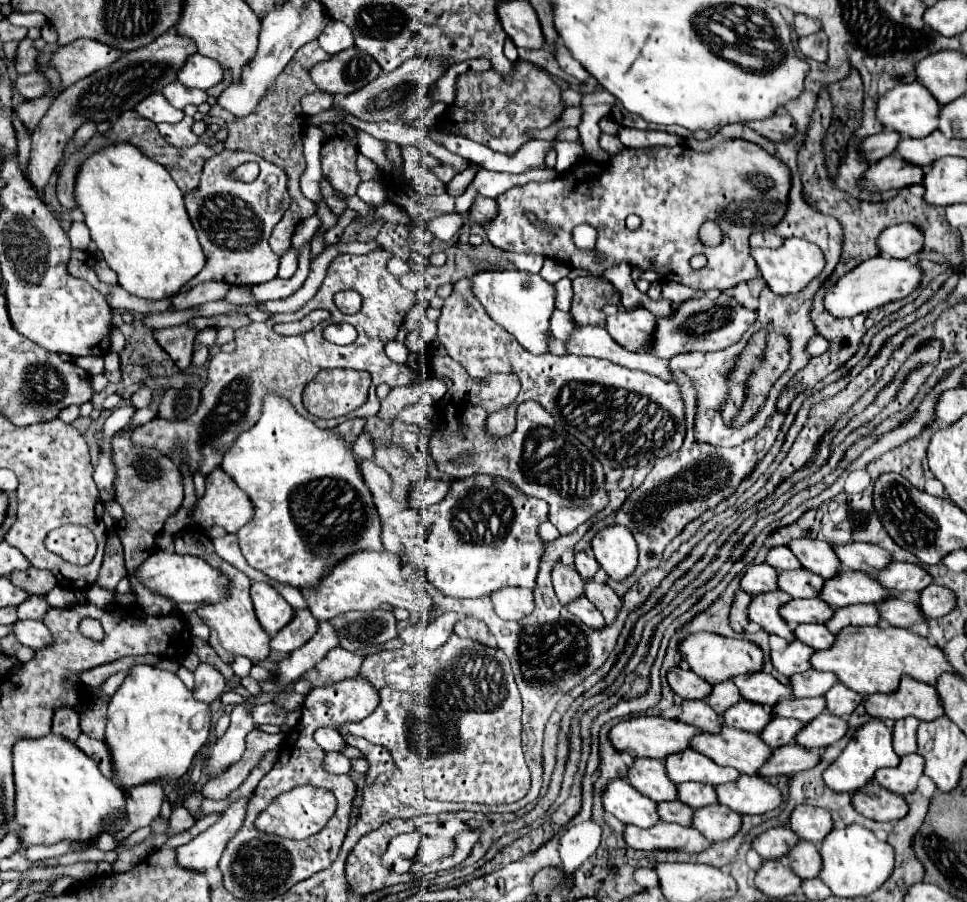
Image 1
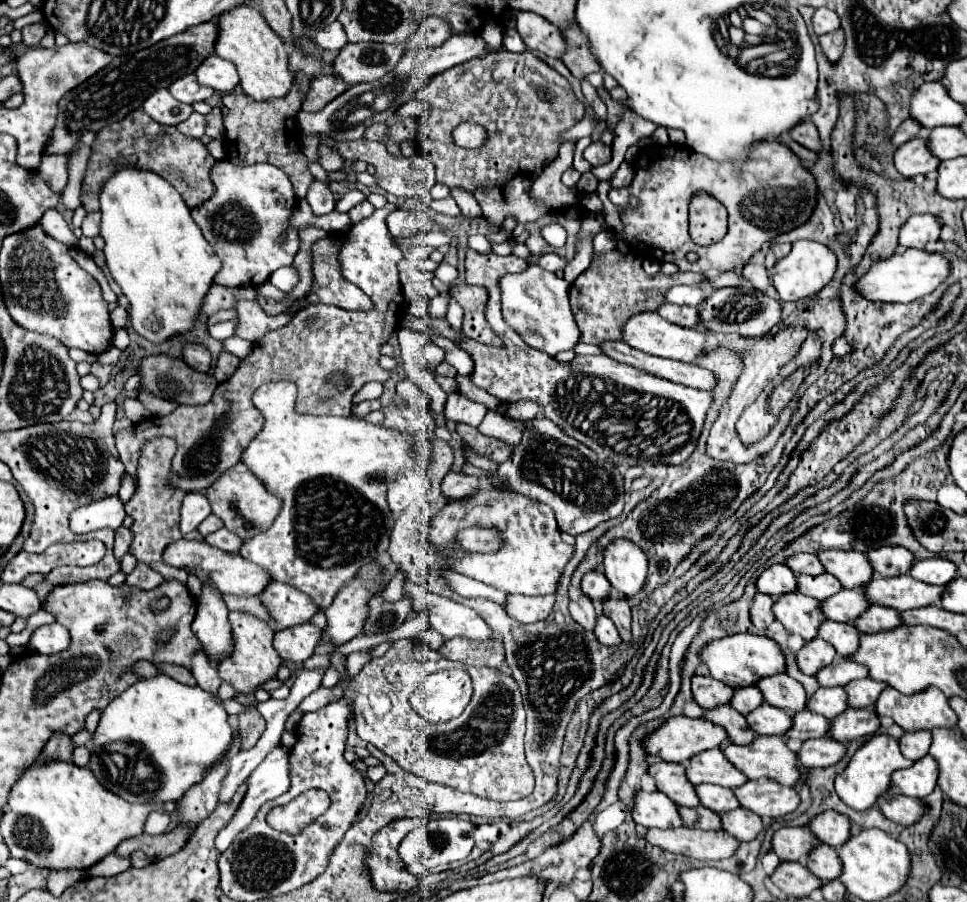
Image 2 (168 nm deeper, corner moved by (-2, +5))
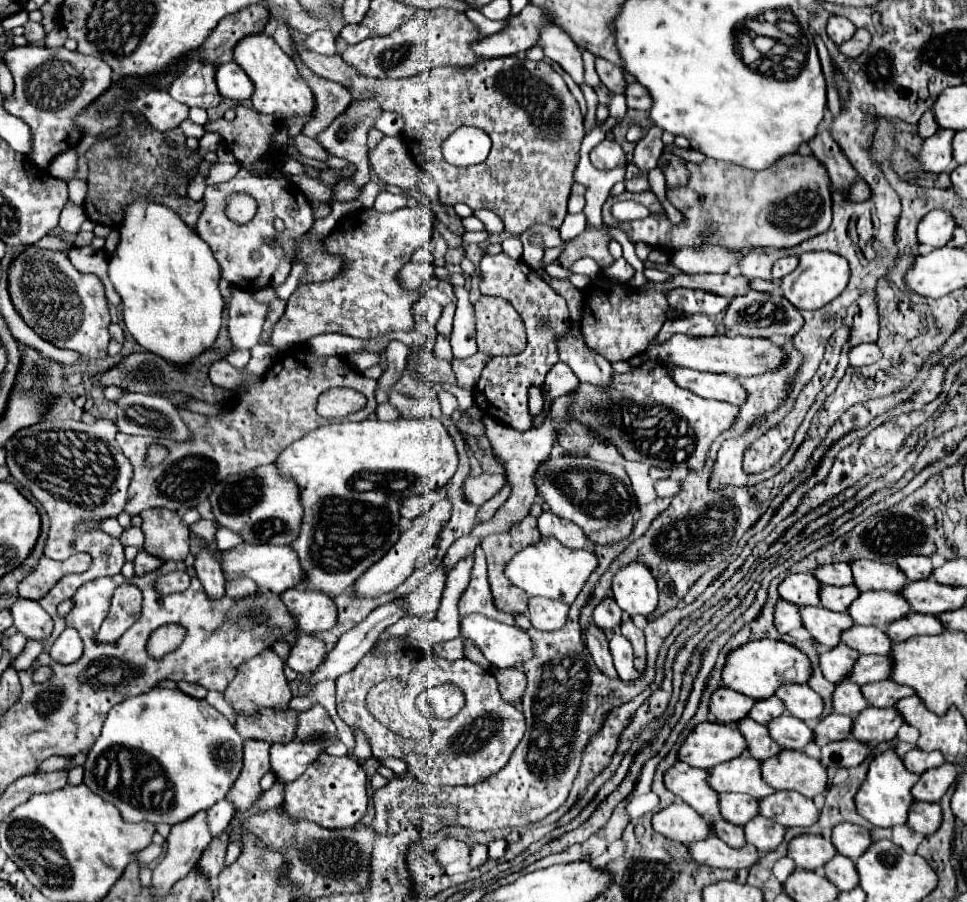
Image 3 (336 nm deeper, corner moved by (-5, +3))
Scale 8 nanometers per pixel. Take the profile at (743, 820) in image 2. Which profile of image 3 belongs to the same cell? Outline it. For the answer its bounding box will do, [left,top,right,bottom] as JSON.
[742,815,786,853]

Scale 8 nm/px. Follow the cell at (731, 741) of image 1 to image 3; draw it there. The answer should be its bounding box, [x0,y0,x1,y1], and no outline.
[760,751,826,797]

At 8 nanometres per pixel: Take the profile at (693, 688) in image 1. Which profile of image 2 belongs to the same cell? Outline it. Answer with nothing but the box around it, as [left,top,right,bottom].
[691,675,733,709]

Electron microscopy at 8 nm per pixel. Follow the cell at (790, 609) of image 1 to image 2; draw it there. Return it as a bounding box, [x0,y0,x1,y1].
[821,589,871,623]

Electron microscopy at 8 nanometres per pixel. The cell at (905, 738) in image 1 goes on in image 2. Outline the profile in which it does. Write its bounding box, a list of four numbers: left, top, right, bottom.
[899,733,933,761]

